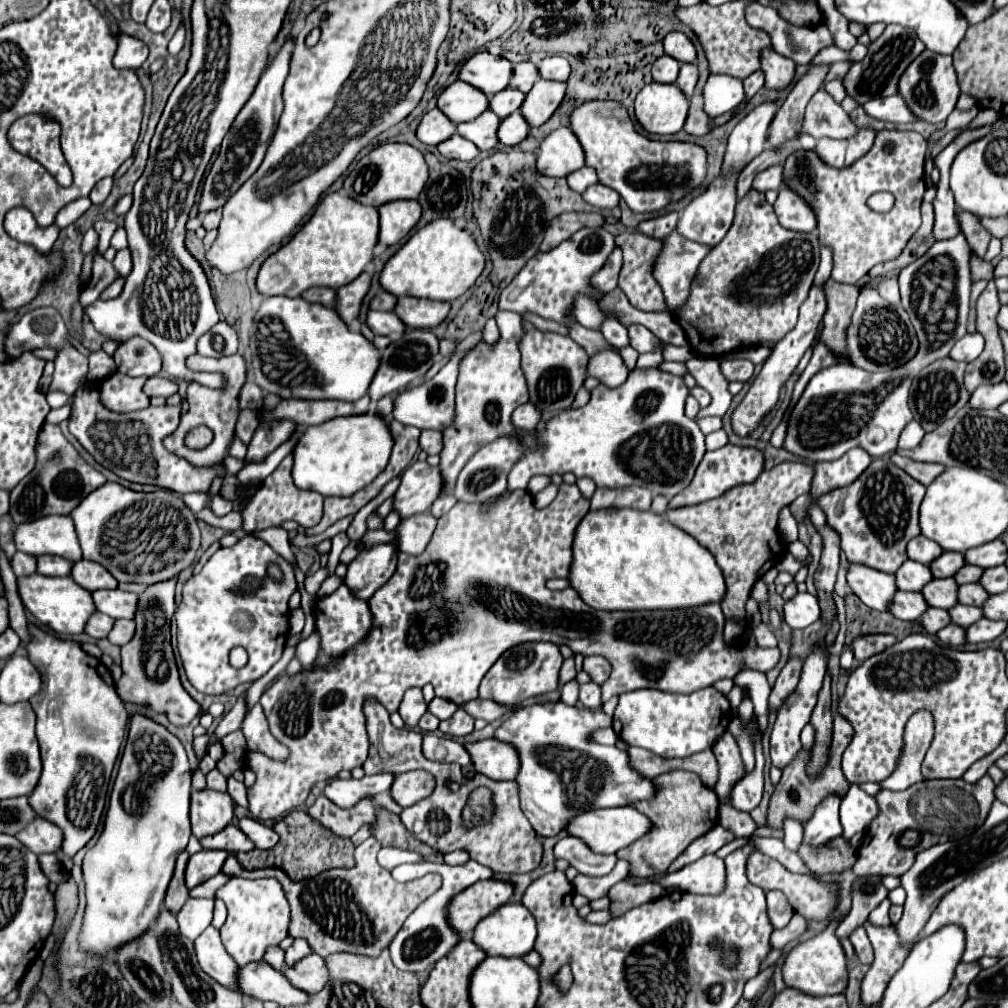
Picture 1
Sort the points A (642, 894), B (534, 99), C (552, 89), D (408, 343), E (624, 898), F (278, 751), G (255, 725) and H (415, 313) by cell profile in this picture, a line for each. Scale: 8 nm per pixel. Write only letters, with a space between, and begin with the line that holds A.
A E
B C
D
F G
H

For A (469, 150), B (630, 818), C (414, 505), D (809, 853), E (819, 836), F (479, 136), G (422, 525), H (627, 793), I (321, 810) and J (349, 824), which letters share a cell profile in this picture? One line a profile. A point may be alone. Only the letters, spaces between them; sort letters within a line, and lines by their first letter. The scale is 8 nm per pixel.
A
B
C
D
E
F
G
H
I J

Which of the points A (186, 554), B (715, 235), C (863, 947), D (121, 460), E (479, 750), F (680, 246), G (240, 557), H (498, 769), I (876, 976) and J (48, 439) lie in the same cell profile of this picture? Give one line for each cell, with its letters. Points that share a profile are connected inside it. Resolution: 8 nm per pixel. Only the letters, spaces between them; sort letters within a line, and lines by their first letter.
A
B
C
D
E H
F
G
I
J

